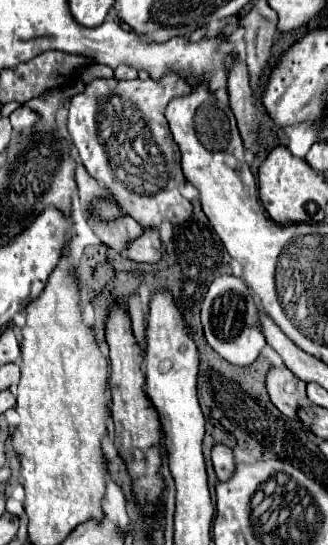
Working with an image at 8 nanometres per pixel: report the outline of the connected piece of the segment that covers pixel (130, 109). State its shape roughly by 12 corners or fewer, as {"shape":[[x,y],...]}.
{"shape":[[97,78],[69,102],[87,172],[141,226],[191,202],[165,104],[191,86]]}

